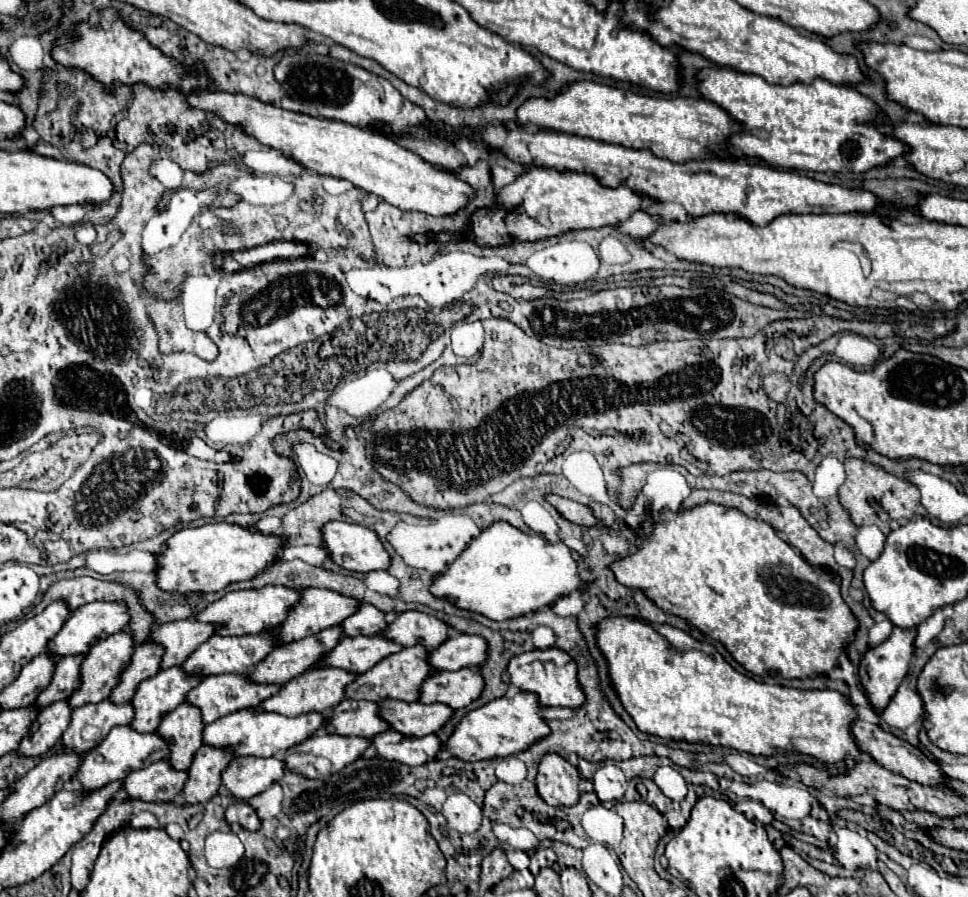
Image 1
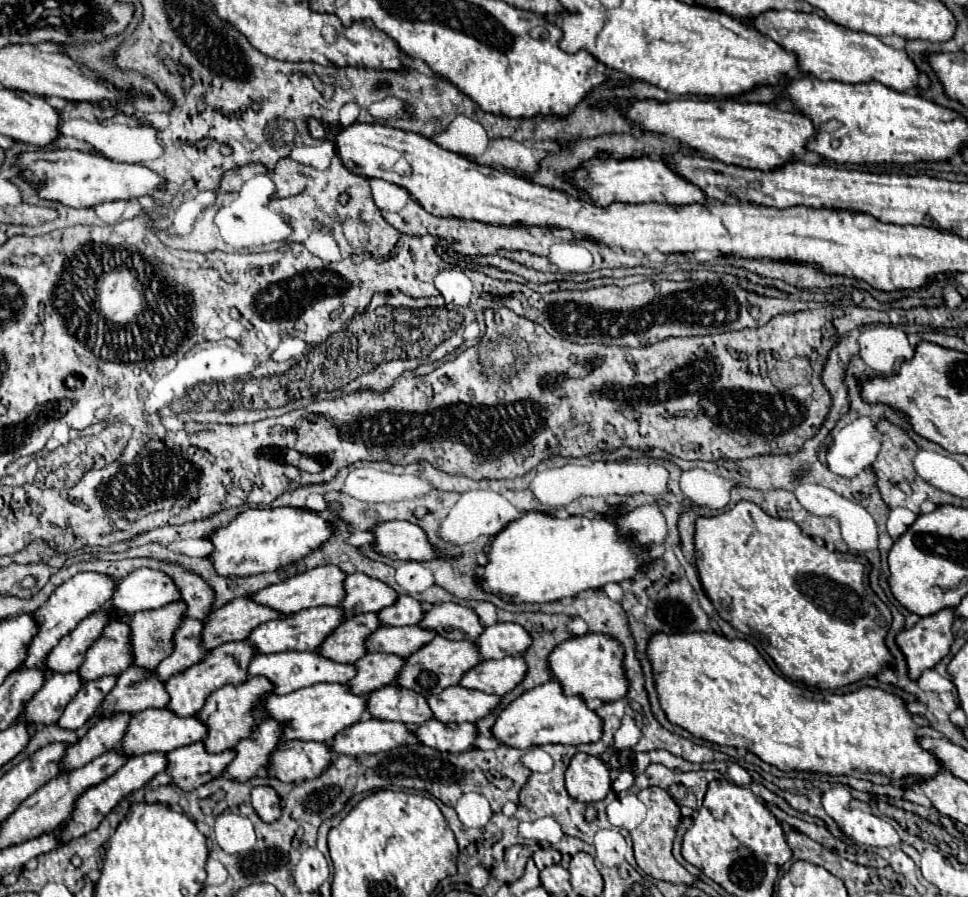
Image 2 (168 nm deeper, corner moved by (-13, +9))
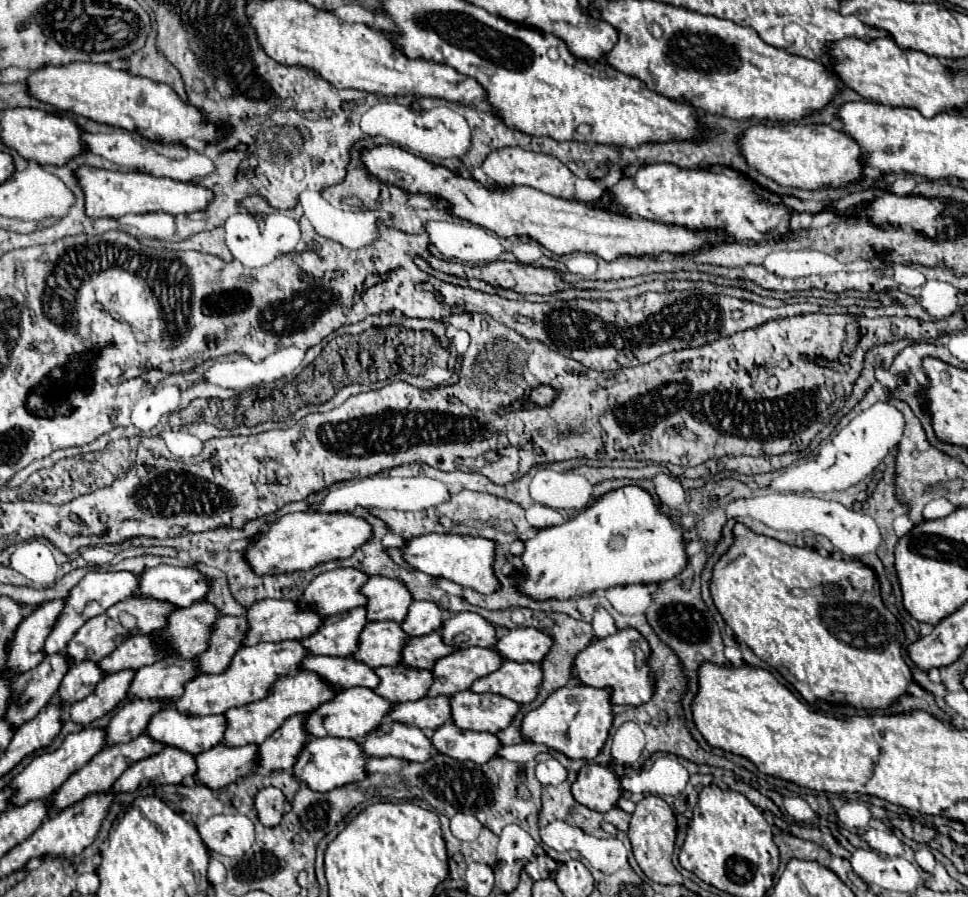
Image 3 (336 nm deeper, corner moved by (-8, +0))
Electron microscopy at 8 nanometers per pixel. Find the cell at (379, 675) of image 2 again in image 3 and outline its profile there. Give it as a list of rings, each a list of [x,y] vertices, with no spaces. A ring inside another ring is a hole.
[[[407,664],[379,666],[375,670],[377,670],[377,676],[381,678],[381,682],[373,692],[377,696],[389,700],[391,704],[423,698],[433,680],[429,670],[417,670]]]

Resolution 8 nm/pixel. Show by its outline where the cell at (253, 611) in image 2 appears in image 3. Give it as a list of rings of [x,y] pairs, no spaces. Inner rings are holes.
[[[261,600],[247,608],[247,632],[243,646],[253,646],[259,642],[283,642],[283,640],[301,640],[317,632],[321,626],[321,616],[313,610],[299,610],[297,602],[291,600]]]

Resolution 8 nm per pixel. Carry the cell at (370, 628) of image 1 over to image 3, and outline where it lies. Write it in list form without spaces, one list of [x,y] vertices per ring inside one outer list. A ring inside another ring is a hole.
[[[413,602],[401,628],[409,636],[423,636],[441,628],[441,610],[433,602]]]

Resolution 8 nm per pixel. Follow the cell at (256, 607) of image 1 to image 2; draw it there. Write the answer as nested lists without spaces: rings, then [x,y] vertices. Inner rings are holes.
[[[322,565],[322,567],[314,567],[314,569],[306,571],[306,573],[300,573],[296,577],[290,577],[290,579],[278,583],[278,585],[270,585],[270,587],[258,591],[256,595],[252,595],[252,599],[258,601],[260,605],[278,609],[280,613],[286,613],[286,615],[298,613],[298,611],[308,609],[308,607],[340,605],[344,601],[344,597],[346,597],[344,579],[346,579],[346,573],[340,567],[336,567],[336,565]]]

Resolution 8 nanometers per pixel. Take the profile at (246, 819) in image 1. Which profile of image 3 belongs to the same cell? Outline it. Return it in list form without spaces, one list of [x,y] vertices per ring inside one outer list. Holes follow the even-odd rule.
[[[273,786],[261,788],[259,794],[255,796],[255,810],[263,826],[269,826],[269,828],[277,826],[281,822],[283,808],[285,808],[285,796],[281,790]]]

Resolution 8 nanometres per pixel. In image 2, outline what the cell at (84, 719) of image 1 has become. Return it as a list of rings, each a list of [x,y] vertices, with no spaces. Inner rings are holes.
[[[132,665],[118,677],[118,685],[108,693],[102,703],[102,713],[110,715],[106,709],[112,707],[112,713],[138,713],[148,707],[166,707],[170,695],[164,681],[160,681],[154,671]]]

